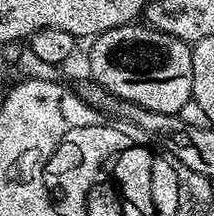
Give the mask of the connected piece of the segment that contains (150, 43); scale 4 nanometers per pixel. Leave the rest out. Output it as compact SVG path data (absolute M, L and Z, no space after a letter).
M131 24L98 35L89 46L89 77L117 98L135 102L152 112L168 114L178 114L192 99L191 43L155 30L149 24Z

